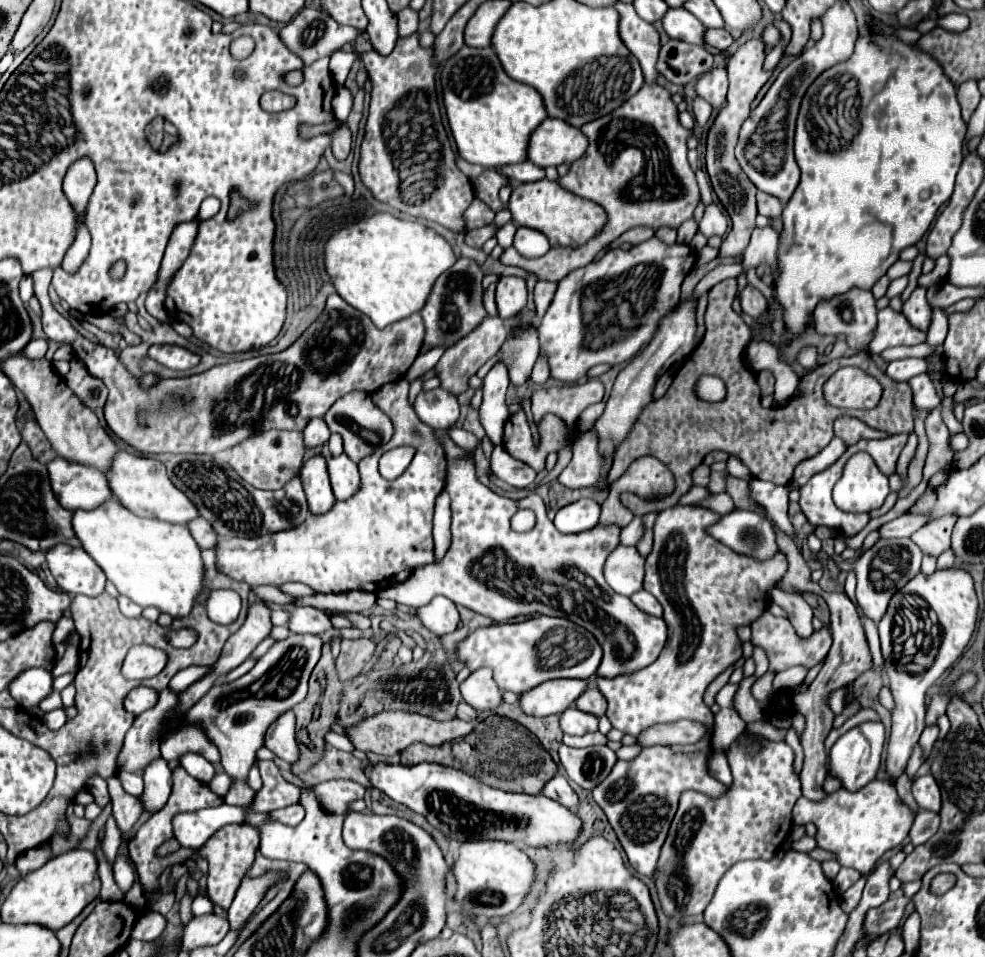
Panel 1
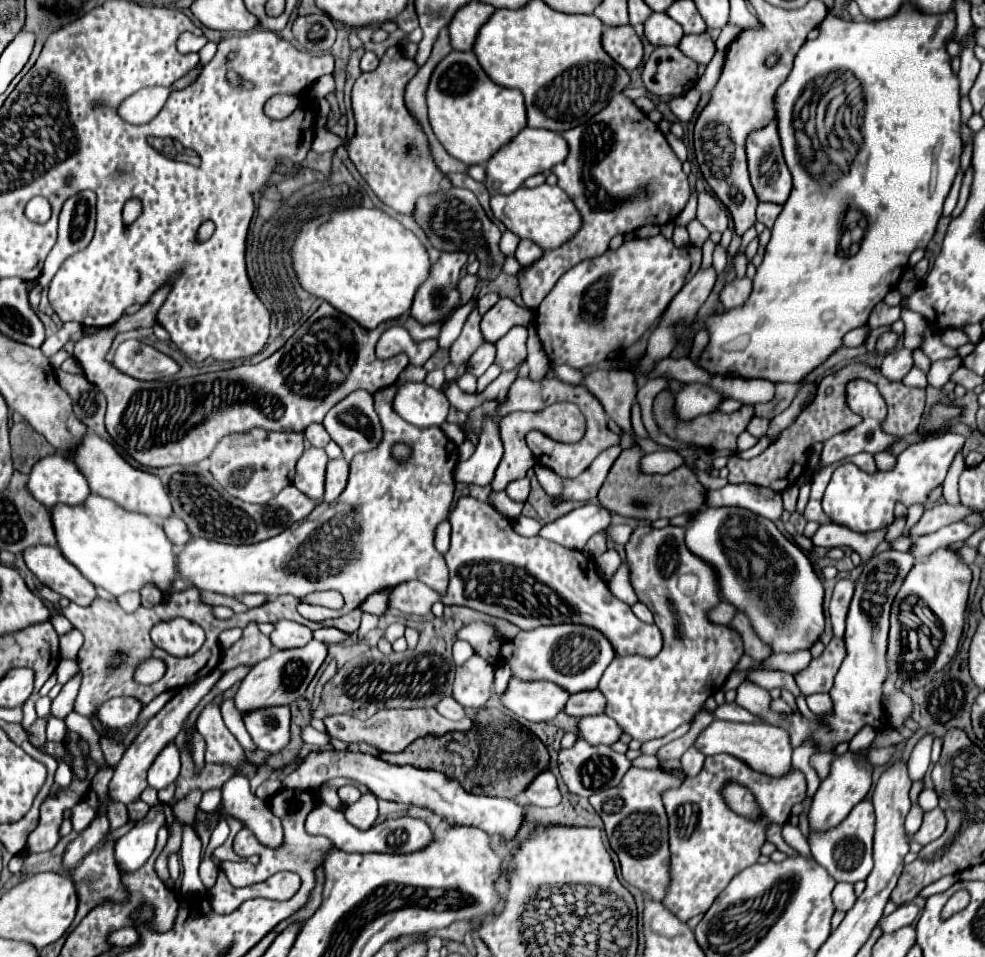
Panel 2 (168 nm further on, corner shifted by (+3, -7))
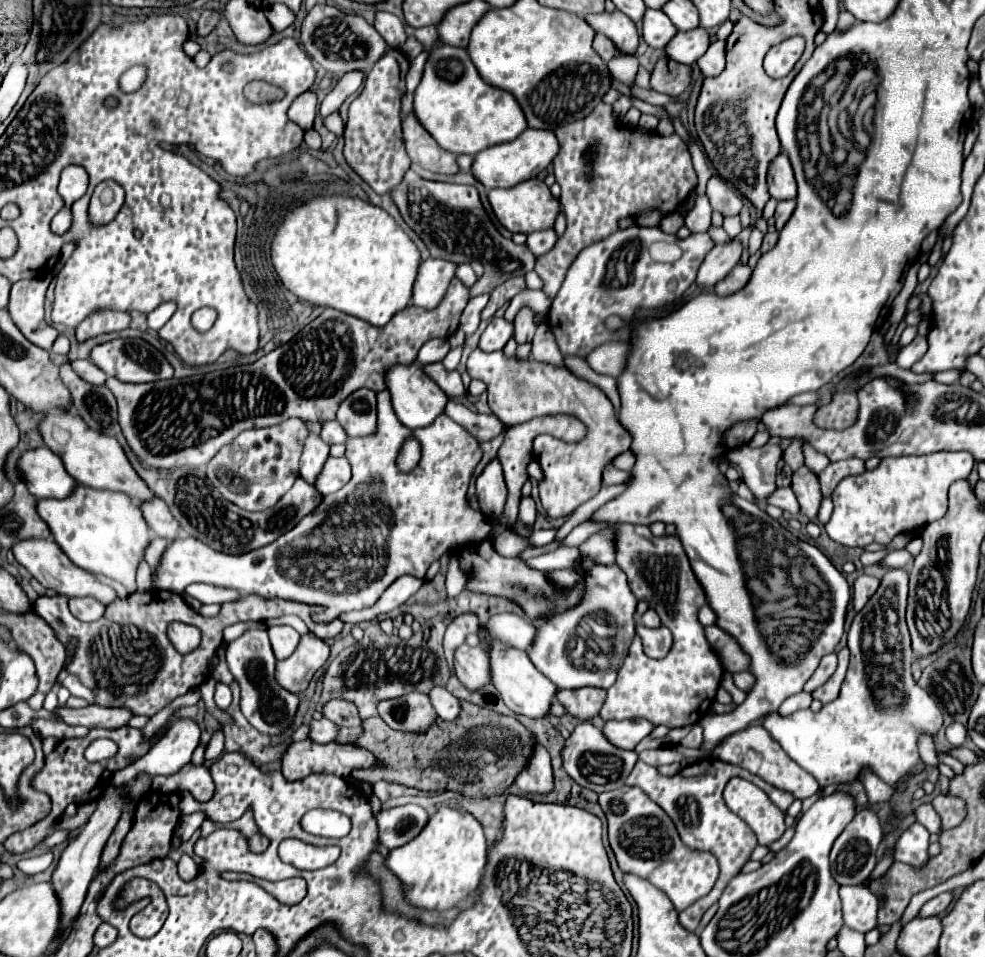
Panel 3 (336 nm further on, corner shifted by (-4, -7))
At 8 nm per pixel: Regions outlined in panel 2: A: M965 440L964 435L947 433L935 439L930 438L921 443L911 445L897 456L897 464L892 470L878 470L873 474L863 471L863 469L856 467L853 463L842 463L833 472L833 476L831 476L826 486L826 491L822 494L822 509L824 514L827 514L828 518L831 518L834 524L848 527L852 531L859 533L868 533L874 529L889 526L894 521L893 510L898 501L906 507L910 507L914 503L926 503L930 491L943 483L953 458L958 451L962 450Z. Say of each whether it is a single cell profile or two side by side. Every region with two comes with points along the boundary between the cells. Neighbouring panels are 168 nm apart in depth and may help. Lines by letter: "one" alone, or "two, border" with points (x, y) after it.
A: one

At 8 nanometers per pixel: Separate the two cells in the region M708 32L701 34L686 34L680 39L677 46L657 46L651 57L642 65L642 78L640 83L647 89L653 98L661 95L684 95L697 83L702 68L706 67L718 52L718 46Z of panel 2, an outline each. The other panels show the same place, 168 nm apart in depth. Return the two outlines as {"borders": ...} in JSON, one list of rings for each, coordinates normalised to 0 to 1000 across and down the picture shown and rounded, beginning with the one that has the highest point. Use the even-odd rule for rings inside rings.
{"borders":[[[[720,32],[712,36],[696,36],[693,41],[690,41],[687,49],[714,71],[722,65],[722,62],[729,54],[730,49],[727,48],[726,42],[720,37]]],[[[667,48],[652,68],[650,87],[663,102],[694,99],[708,87],[713,71],[687,48]]]]}

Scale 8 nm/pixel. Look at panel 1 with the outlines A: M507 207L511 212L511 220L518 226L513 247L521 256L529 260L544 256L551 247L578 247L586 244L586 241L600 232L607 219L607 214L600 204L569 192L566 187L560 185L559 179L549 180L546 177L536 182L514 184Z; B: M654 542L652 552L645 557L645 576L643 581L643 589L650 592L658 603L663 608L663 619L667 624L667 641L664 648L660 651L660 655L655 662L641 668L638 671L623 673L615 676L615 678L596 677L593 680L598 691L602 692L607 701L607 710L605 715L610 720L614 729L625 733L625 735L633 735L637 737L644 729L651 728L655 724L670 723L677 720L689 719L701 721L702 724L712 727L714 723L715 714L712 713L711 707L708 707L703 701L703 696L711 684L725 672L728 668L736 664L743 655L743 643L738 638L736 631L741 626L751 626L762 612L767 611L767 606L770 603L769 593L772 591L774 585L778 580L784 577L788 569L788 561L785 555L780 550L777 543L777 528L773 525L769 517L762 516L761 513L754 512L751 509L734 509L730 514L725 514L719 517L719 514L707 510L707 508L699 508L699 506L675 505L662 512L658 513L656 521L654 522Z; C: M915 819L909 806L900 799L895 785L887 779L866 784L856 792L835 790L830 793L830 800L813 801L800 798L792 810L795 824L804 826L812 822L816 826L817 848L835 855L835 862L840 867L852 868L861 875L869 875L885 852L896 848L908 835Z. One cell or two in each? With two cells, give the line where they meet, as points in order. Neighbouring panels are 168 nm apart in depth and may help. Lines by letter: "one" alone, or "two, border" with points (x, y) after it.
A: two, border (518, 227), (524, 225), (537, 229), (547, 239), (550, 247)
B: two, border (719, 517), (704, 530), (719, 543), (739, 554), (759, 560), (781, 553)
C: one

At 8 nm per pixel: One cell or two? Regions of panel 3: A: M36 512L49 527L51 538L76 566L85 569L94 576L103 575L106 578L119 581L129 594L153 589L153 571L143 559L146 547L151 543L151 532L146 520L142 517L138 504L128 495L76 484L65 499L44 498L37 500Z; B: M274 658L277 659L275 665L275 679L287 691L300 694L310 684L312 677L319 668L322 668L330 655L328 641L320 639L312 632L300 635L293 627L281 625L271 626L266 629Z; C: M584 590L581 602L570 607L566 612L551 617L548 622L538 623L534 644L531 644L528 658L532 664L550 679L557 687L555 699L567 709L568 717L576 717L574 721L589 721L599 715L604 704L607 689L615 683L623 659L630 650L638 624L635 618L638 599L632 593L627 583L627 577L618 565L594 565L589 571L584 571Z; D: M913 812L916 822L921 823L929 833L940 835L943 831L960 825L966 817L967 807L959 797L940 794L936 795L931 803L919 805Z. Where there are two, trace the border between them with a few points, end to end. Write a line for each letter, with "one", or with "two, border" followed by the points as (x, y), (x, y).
A: two, border (142, 557), (137, 564), (134, 575), (136, 590)
B: two, border (300, 635), (292, 652), (287, 657), (277, 660)
C: two, border (557, 688), (596, 686), (606, 690)
D: two, border (931, 803), (931, 806), (941, 820), (943, 830)

